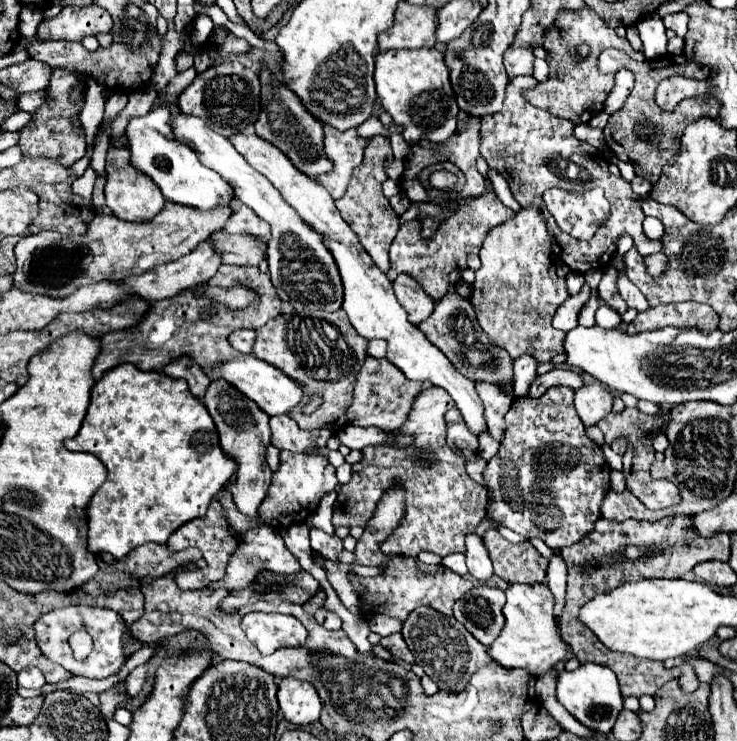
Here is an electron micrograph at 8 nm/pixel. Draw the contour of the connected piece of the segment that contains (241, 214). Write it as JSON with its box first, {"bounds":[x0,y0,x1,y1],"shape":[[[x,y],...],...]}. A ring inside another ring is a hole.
{"bounds":[225,204,269,240],"shape":[[[243,204],[237,206],[237,212],[225,224],[225,232],[229,232],[229,234],[253,234],[253,236],[261,236],[263,240],[269,238],[269,226],[263,224],[263,220],[257,220],[257,216],[253,216],[253,210],[245,208]]]}

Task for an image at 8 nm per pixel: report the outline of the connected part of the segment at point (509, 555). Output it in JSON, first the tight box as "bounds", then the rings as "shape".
{"bounds":[485,530,549,584],"shape":[[[497,530],[485,532],[485,544],[489,548],[495,574],[509,584],[513,582],[545,582],[545,570],[549,560],[543,558],[529,542],[511,544]]]}

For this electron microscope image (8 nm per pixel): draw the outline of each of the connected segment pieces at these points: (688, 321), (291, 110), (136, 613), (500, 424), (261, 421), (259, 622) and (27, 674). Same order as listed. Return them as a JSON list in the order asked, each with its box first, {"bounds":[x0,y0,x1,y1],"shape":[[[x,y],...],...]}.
[{"bounds":[627,302,719,334],"shape":[[[699,302],[659,304],[655,308],[639,312],[637,318],[627,326],[627,332],[637,334],[643,330],[657,330],[665,326],[717,330],[717,320],[719,316],[709,304],[699,304]]]},{"bounds":[255,68,333,180],"shape":[[[263,68],[259,80],[261,80],[261,112],[255,122],[257,136],[277,146],[293,162],[297,170],[301,170],[305,176],[313,180],[317,180],[321,174],[331,172],[333,162],[323,154],[323,126],[317,124],[317,120],[313,120],[313,116],[309,116],[305,108],[301,108],[301,102],[285,88],[285,84],[275,82],[275,76],[267,68]]]},{"bounds":[109,590,143,628],"shape":[[[117,590],[109,596],[109,608],[121,614],[125,620],[127,628],[143,616],[143,596],[141,592],[127,592],[127,590]]]},{"bounds":[475,384,513,442],"shape":[[[475,384],[475,388],[477,388],[477,394],[485,406],[485,418],[487,418],[489,434],[497,442],[501,442],[505,436],[505,414],[509,412],[513,398],[503,394],[493,384]]]},{"bounds":[205,380,271,518],"shape":[[[223,380],[211,382],[209,392],[205,394],[205,408],[209,410],[217,434],[219,434],[219,446],[223,452],[237,462],[235,482],[229,482],[225,490],[233,496],[233,502],[237,510],[249,518],[257,516],[257,510],[265,498],[265,492],[269,488],[271,470],[265,462],[265,450],[271,444],[271,430],[269,430],[269,416],[247,396],[241,396],[231,384],[225,384]]]},{"bounds":[243,612,305,655],"shape":[[[251,612],[243,616],[243,632],[263,655],[272,654],[283,646],[297,646],[305,642],[305,627],[299,620],[277,612]]]},{"bounds":[17,668,45,690],"shape":[[[25,668],[17,674],[17,682],[19,682],[19,686],[39,690],[45,684],[45,678],[43,678],[43,672],[39,668]]]}]

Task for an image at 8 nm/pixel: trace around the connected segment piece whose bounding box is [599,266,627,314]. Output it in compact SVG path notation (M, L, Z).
M609 266L609 268L605 270L605 274L603 274L603 280L599 282L599 296L601 296L601 300L603 300L607 306L611 306L613 310L617 310L619 314L625 314L627 304L625 304L625 300L617 294L615 282L617 282L617 272L615 272L613 266Z

